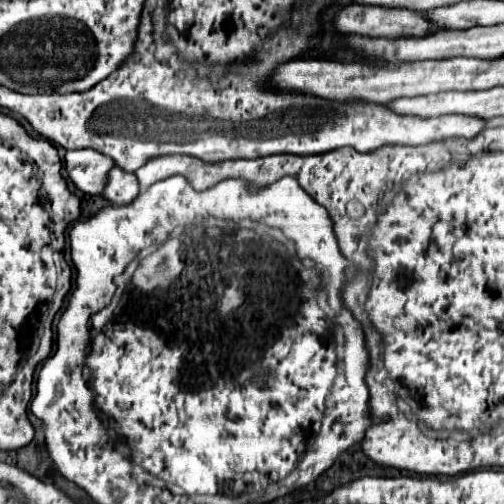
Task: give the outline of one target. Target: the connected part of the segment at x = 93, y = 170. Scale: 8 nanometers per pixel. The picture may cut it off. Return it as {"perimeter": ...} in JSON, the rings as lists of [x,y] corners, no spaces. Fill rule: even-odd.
{"perimeter":[[[73,150],[65,156],[67,174],[85,194],[103,194],[107,174],[115,166],[113,158],[93,150]]]}

